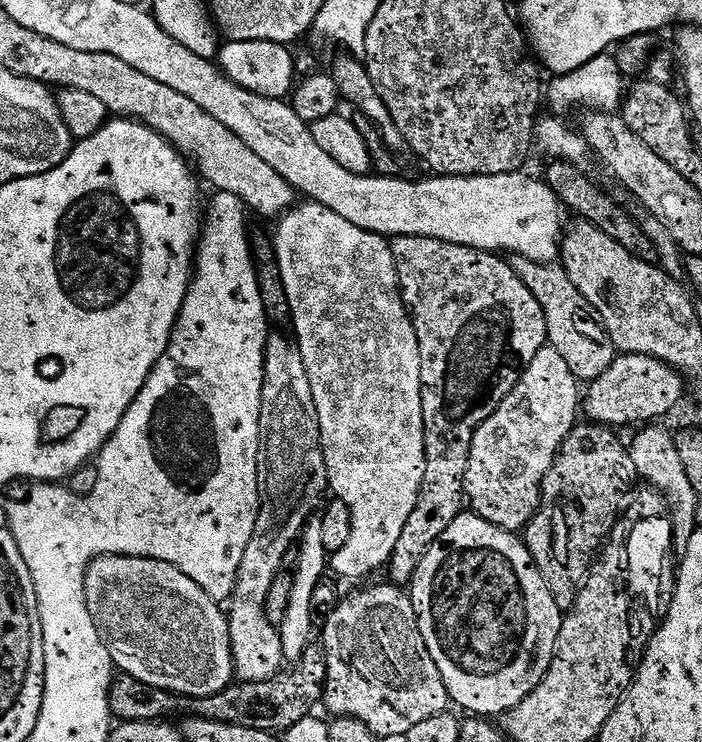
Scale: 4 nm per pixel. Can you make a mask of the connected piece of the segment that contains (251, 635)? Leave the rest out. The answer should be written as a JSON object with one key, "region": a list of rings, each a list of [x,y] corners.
{"region":[[[269,335],[264,347],[262,410],[258,427],[258,522],[238,570],[236,588],[230,601],[232,609],[229,607],[226,612],[232,661],[236,667],[234,676],[245,684],[275,680],[285,667],[282,638],[277,625],[268,618],[268,595],[274,586],[274,578],[285,567],[288,551],[290,556],[329,491],[318,410],[314,406],[314,390],[310,390],[310,374],[306,374],[306,362],[302,362],[300,347],[289,337],[287,340],[284,336]]]}

